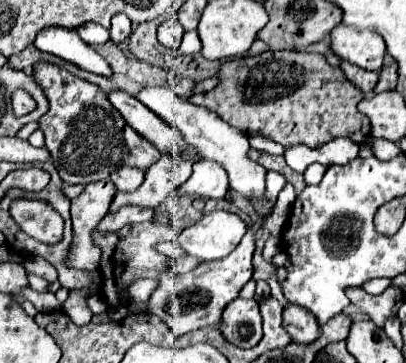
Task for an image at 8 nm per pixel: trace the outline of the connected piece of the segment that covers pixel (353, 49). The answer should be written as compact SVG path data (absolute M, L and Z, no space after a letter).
M337 25L331 31L329 49L339 59L369 71L379 71L385 57L385 43L377 33L353 31L351 27L345 25Z

